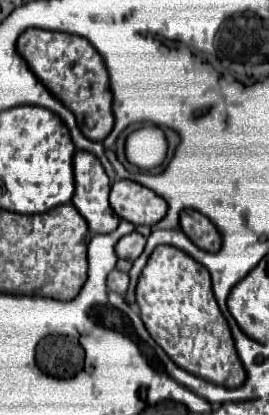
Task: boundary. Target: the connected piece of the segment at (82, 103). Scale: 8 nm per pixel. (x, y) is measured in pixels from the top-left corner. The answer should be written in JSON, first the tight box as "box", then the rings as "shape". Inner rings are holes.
{"box":[17,28,115,142],"shape":[[[29,28],[19,36],[17,52],[27,62],[29,70],[39,78],[39,82],[47,86],[47,90],[75,114],[77,126],[83,136],[99,142],[105,140],[115,120],[111,110],[113,96],[109,90],[109,74],[103,64],[103,58],[89,44],[89,40],[75,34]]]}

